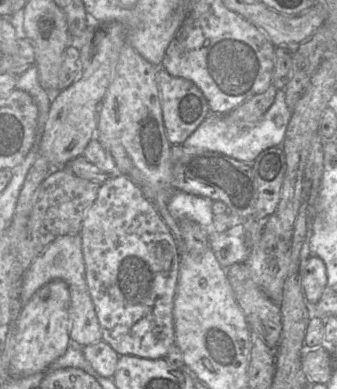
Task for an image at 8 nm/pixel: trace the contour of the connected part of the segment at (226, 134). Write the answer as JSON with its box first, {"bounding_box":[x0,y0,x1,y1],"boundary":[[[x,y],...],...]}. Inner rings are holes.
{"bounding_box":[182,89,292,166],"boundary":[[[284,89],[278,90],[274,102],[255,126],[242,130],[232,124],[226,114],[210,112],[182,145],[220,152],[252,166],[262,151],[274,146],[282,149],[281,144],[283,143],[291,116],[292,110],[290,110],[286,104]]]}

